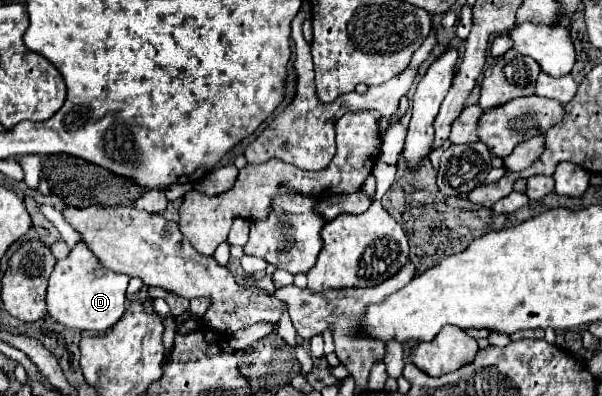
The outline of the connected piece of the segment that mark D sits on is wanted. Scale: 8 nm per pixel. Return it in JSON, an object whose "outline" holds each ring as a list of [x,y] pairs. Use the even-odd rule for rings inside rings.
{"outline":[[[79,241],[71,253],[57,261],[55,271],[49,277],[49,289],[47,289],[47,307],[49,315],[63,323],[65,327],[77,327],[77,329],[89,329],[105,333],[109,331],[123,315],[125,311],[125,289],[131,277],[107,271],[99,263],[99,259],[91,253],[91,249]],[[101,269],[103,275],[95,275],[95,271]]]}

